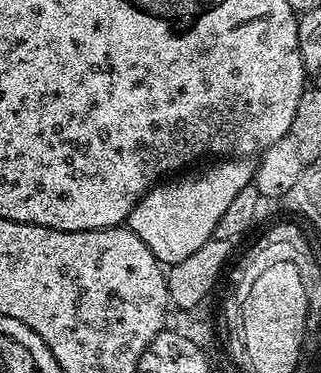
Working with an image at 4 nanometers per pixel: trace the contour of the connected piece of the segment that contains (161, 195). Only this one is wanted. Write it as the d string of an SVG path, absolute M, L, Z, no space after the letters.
M230 157L214 162L217 162L214 166L198 174L185 172L154 186L142 196L128 216L128 229L133 230L135 236L139 236L166 267L174 266L179 260L187 260L191 252L203 248L203 244L213 237L219 216L223 216L231 200L235 200L235 196L254 181L255 166L248 158Z

